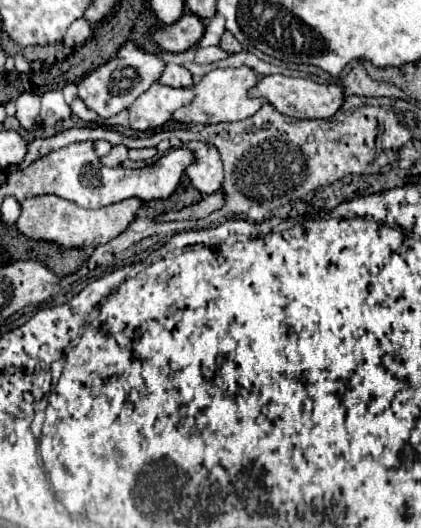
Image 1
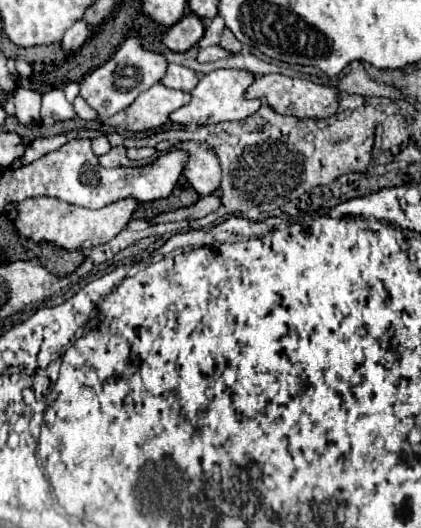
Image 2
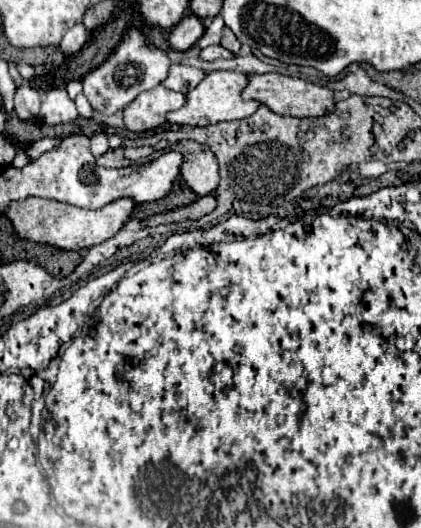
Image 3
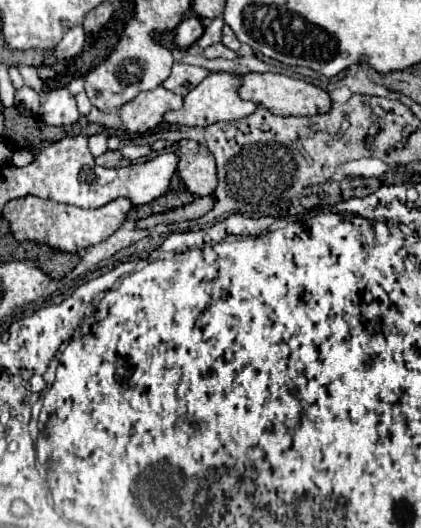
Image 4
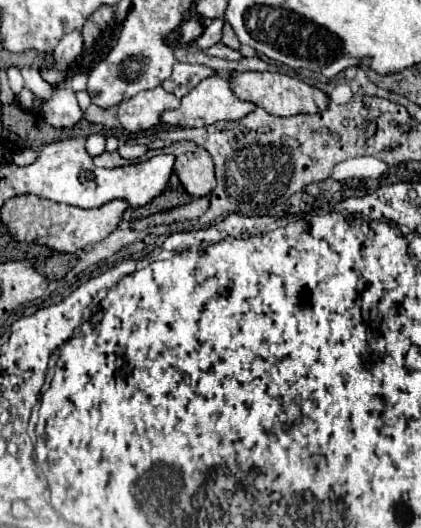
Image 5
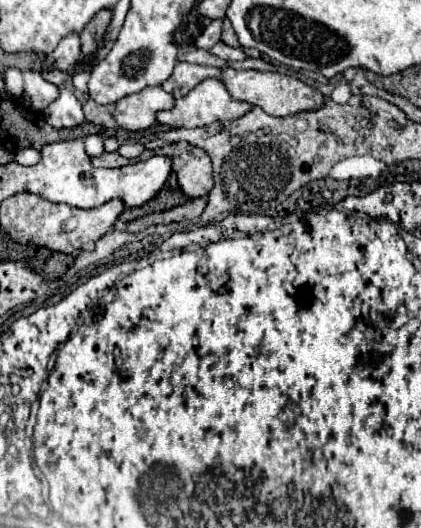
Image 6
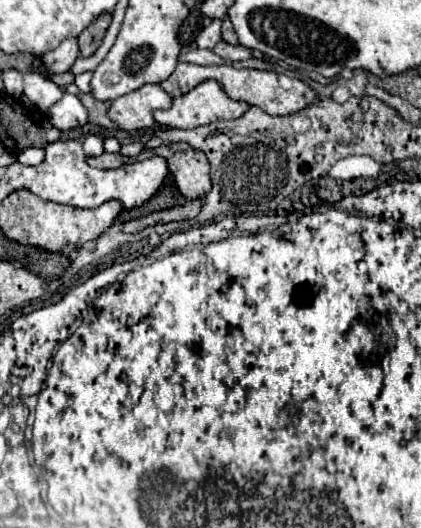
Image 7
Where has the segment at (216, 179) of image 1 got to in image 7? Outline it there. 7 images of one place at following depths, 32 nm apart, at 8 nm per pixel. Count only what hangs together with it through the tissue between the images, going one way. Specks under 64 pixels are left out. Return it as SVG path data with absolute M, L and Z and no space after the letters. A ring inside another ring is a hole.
M176 142L162 144L154 150L154 154L168 160L170 174L184 198L202 198L210 192L210 164L200 150L194 150L184 142Z

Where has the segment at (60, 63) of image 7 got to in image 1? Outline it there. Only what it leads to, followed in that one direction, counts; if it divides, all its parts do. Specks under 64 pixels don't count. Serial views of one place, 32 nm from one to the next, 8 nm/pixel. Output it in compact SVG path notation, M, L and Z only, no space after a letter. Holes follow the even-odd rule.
M80 18L68 28L68 32L64 36L64 44L68 44L70 48L78 48L88 40L90 34L92 34L92 26L84 18Z

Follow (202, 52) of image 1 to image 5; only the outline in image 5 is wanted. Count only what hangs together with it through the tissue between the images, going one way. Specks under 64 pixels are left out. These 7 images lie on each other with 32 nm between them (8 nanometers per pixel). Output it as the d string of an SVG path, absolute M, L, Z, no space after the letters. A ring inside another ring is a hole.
M222 42L214 44L212 48L208 48L208 50L206 50L206 54L208 54L208 56L218 56L218 58L226 58L226 60L240 60L240 58L242 58L240 50L232 50L232 48L228 48L226 44L222 44Z

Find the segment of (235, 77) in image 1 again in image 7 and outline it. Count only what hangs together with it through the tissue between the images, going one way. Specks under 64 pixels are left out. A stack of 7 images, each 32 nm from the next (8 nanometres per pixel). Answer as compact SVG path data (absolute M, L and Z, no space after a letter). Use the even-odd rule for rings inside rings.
M208 80L208 82L198 84L198 86L196 86L194 90L190 90L188 94L180 96L180 98L174 98L170 108L166 108L166 110L156 110L156 112L154 112L154 120L156 120L158 124L162 124L162 126L168 126L168 128L186 130L186 128L198 128L198 126L204 126L204 124L212 124L212 122L216 122L216 120L240 118L246 110L248 110L248 104L246 104L246 102L236 102L236 100L232 100L214 80Z

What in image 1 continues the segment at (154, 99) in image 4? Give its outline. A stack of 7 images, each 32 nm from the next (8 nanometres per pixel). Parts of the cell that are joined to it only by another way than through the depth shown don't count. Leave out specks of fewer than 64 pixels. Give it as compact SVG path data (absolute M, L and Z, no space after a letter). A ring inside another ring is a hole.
M156 82L146 92L142 92L128 108L130 128L132 130L158 128L172 118L174 110L190 104L192 98L194 98L192 90L168 88Z

